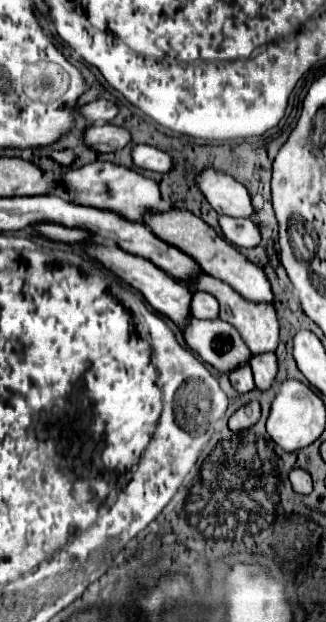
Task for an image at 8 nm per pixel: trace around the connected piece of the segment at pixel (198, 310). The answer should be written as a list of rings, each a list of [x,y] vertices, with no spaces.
[[[196,291],[190,301],[190,315],[196,319],[216,319],[218,317],[218,301],[204,291]]]

